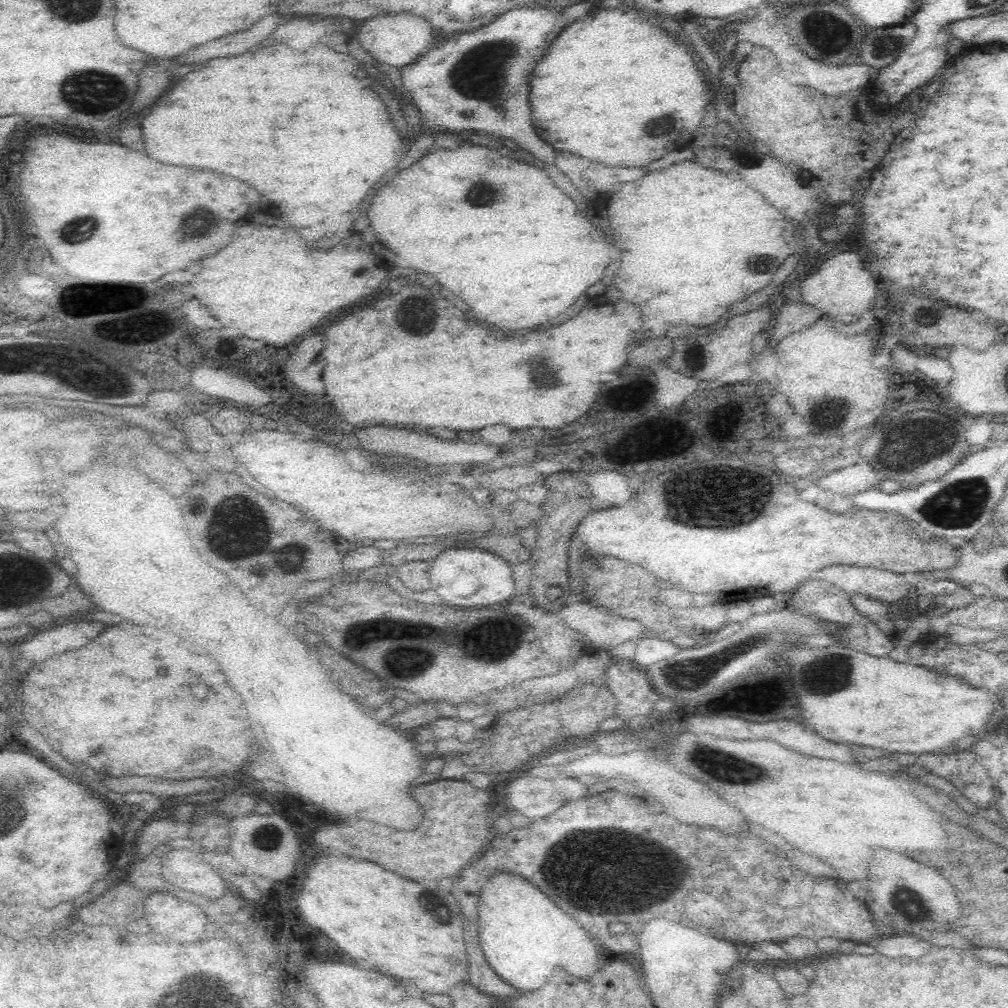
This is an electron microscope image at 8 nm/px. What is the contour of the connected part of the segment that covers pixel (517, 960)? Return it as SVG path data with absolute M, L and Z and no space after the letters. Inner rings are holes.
M494 874L482 886L478 914L480 946L488 965L520 994L542 988L556 967L583 981L600 970L604 952L589 933L554 906L544 892L516 874Z

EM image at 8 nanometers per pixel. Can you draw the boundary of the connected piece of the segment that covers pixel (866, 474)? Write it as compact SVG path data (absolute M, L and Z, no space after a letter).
M856 464L842 470L836 470L820 480L820 488L832 490L844 496L854 496L856 492L876 486L880 480L878 475L868 464Z

